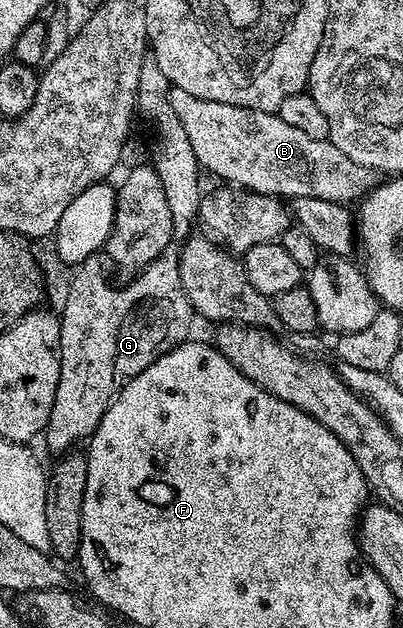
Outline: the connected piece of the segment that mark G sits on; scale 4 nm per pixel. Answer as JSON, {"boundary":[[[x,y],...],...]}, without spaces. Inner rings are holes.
{"boundary":[[[146,49],[139,72],[137,109],[140,115],[153,121],[158,134],[153,167],[163,182],[168,210],[171,211],[171,242],[155,262],[142,268],[130,279],[133,281],[122,288],[116,288],[109,281],[115,265],[103,250],[83,258],[83,262],[72,269],[73,281],[69,284],[65,305],[59,309],[61,365],[58,388],[49,423],[43,433],[46,446],[56,454],[76,449],[80,440],[81,443],[88,441],[109,403],[121,391],[121,385],[138,376],[158,356],[185,343],[192,333],[189,331],[193,328],[195,313],[179,278],[179,262],[182,247],[192,235],[200,215],[201,198],[205,192],[199,180],[200,164],[182,122],[171,107],[170,87],[155,52]]]}

